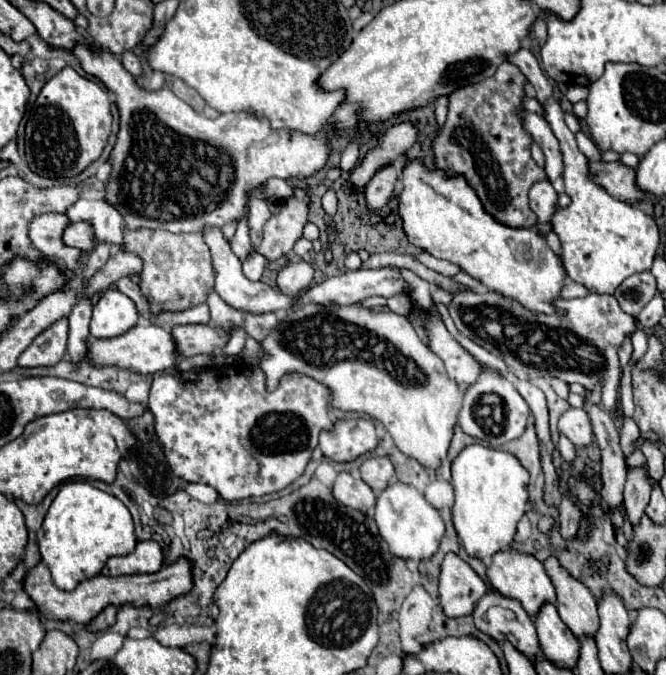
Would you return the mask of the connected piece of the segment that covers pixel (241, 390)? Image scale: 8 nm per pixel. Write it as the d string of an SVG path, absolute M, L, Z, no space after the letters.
M241 361L199 371L155 375L149 393L155 433L171 471L189 483L211 485L225 501L261 497L265 493L281 491L297 481L317 447L319 431L333 427L333 421L327 417L327 405L327 387L321 383L315 383L305 375L287 375L287 379L283 379L279 387L269 393L265 389L263 373Z

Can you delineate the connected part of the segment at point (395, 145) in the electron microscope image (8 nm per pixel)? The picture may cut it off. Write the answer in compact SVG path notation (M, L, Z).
M399 123L399 125L393 125L381 145L377 145L375 149L371 149L365 159L351 171L351 181L357 189L365 187L371 179L371 175L375 175L375 171L387 163L395 163L399 161L405 151L415 143L417 139L417 129L411 125L411 123Z

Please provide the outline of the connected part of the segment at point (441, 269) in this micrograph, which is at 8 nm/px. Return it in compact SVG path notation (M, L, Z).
M427 251L421 253L421 255L417 255L417 259L419 259L423 265L427 265L429 269L433 269L433 271L437 271L437 273L441 273L441 275L447 275L447 277L455 277L455 275L461 271L459 265L455 265L455 263L451 263L451 261L445 261L445 259L437 259L437 257L429 255Z

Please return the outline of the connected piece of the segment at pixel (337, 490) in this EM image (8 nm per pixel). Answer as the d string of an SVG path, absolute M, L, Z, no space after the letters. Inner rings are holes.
M339 473L333 483L333 497L343 503L345 507L357 509L367 513L371 507L375 507L375 495L367 483L361 479L353 479L349 473Z

